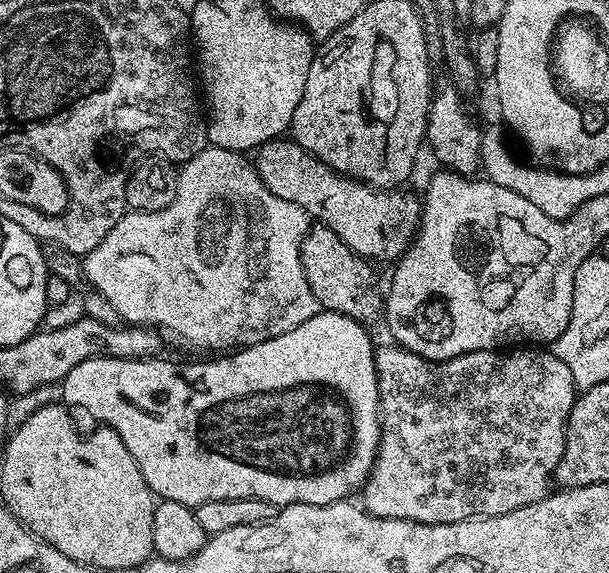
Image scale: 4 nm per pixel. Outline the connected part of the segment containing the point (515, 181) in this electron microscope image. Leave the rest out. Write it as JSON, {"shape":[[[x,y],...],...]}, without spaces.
{"shape":[[[491,126],[488,130],[486,128],[482,131],[480,140],[482,173],[490,181],[525,196],[525,200],[537,204],[537,208],[541,208],[541,212],[546,210],[567,210],[567,206],[572,206],[574,210],[577,209],[579,205],[575,203],[575,186],[591,186],[591,173],[565,174],[554,168],[540,168],[530,161],[528,161],[529,163],[522,162],[521,159],[515,158],[510,144],[507,143],[508,135],[505,133],[504,127],[499,126]]]}

